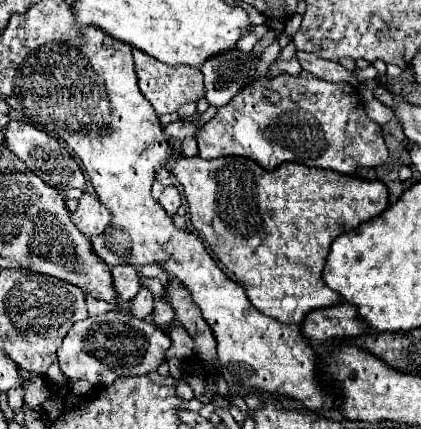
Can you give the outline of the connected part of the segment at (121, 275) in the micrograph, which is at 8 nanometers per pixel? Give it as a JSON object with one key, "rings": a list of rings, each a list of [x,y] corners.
{"rings":[[[117,265],[115,269],[111,269],[111,273],[113,273],[113,281],[115,281],[119,299],[131,301],[141,289],[139,271],[133,265]]]}

